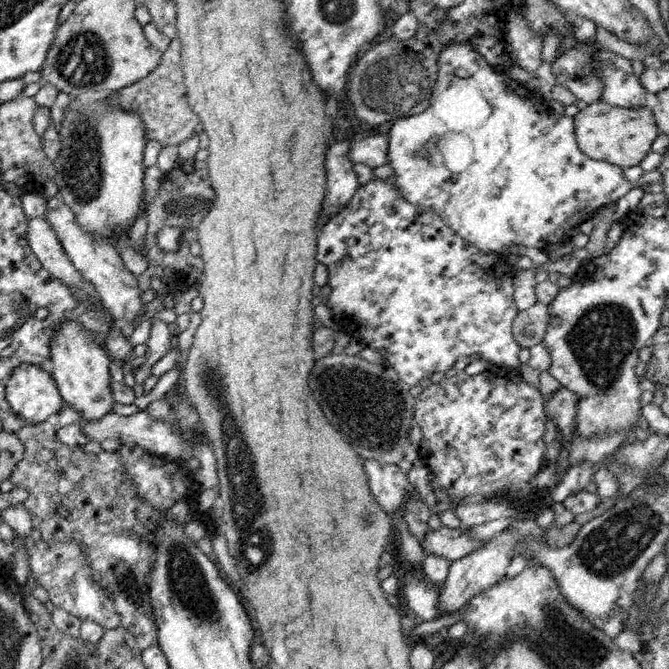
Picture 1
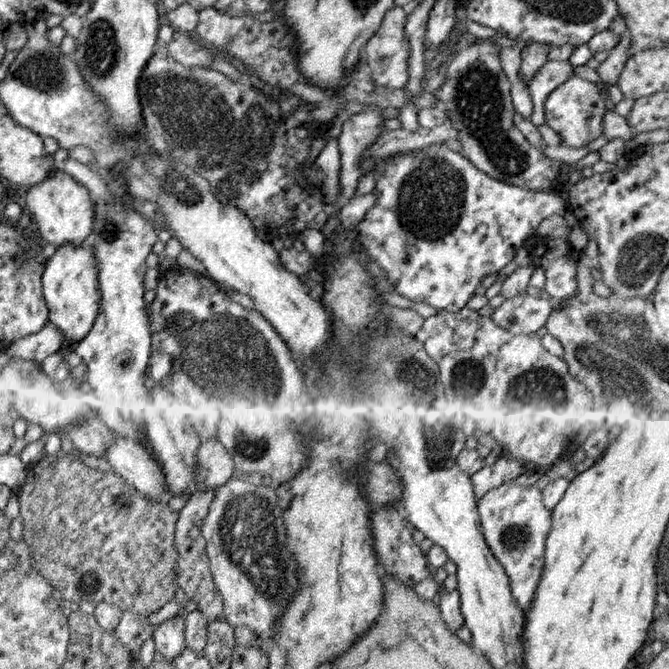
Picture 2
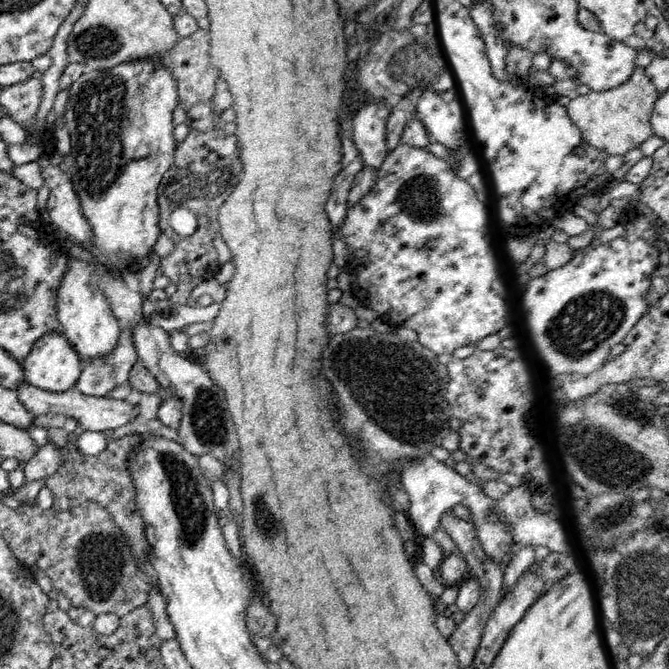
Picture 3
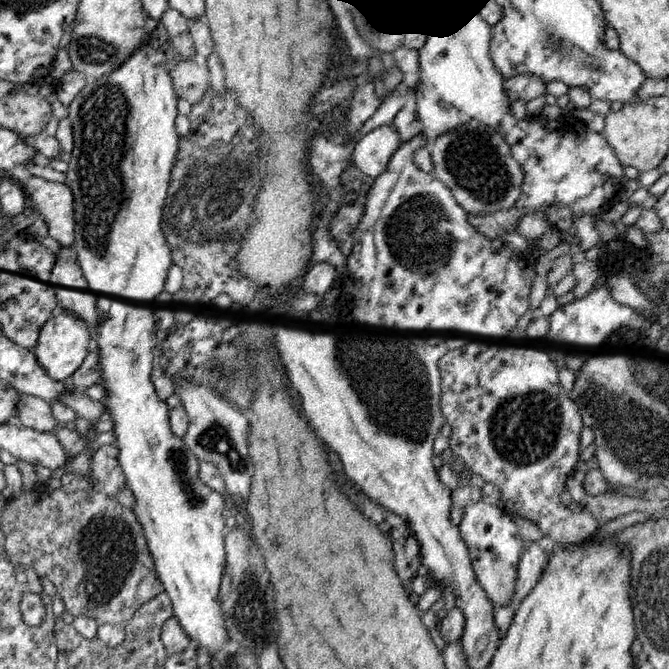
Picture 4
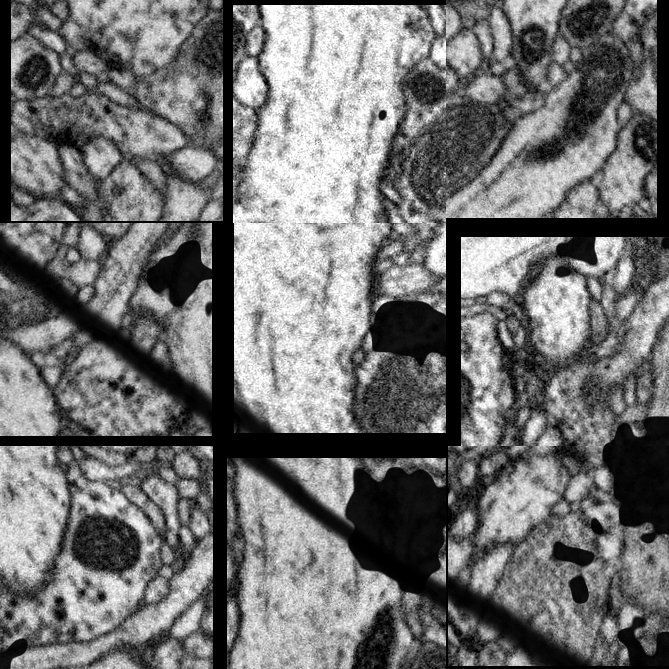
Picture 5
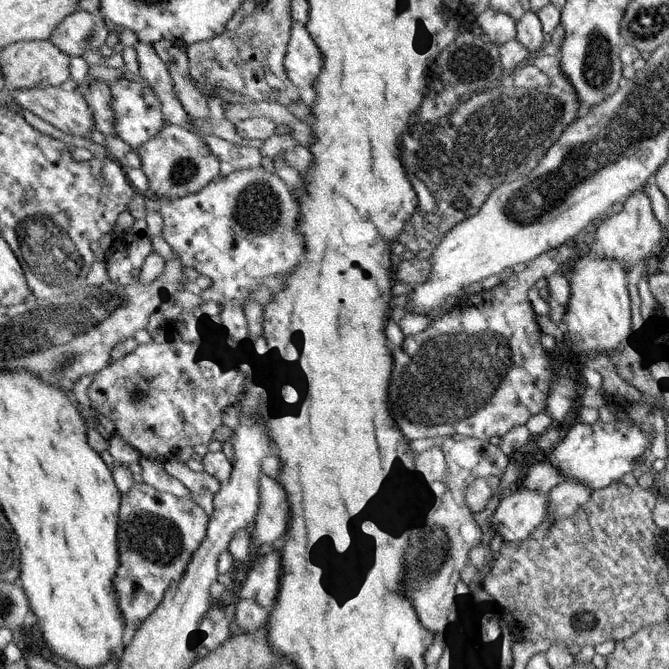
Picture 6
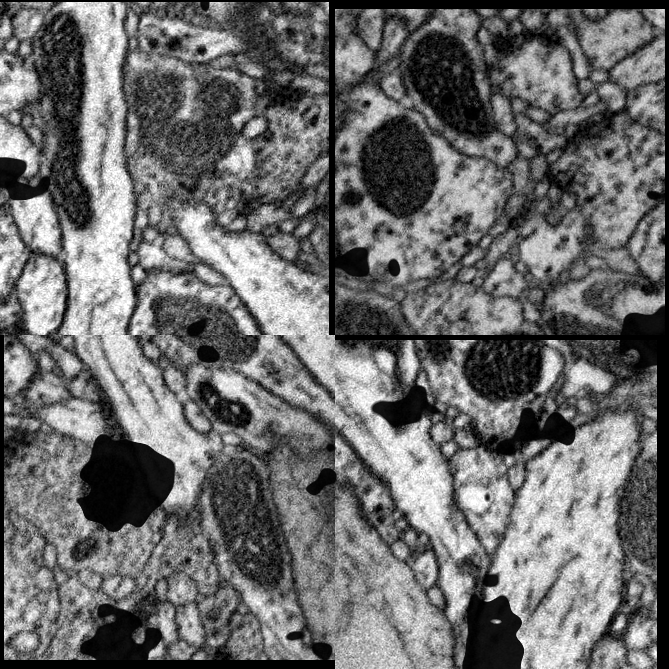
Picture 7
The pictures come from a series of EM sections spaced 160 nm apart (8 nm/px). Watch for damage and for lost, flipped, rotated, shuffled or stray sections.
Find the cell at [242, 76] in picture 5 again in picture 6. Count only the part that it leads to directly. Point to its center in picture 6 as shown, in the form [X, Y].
[303, 60]

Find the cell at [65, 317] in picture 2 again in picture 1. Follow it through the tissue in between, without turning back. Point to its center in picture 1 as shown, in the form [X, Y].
[31, 392]

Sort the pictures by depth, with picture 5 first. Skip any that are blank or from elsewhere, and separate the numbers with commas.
5, 6, 2, 7, 4, 3, 1

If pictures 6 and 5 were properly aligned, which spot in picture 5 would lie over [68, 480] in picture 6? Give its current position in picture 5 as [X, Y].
[27, 488]

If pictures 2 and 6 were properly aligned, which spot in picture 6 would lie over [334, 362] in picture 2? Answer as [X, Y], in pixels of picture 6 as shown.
[343, 377]

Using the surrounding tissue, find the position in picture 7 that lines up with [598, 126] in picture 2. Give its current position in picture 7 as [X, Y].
[569, 94]

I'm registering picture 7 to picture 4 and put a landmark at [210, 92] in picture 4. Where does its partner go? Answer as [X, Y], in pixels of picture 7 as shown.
[164, 31]

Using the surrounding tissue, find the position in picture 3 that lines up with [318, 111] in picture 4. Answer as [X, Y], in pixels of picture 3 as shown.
[327, 92]

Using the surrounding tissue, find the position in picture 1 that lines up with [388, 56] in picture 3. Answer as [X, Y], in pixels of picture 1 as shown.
[366, 75]

